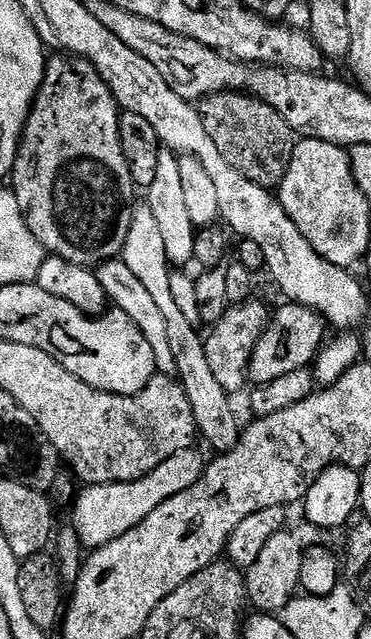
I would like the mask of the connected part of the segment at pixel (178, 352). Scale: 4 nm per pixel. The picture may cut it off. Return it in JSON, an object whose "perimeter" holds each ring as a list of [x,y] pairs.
{"perimeter":[[[146,203],[136,206],[122,259],[126,263],[126,267],[130,267],[130,271],[134,271],[136,278],[145,285],[146,291],[156,300],[162,316],[166,319],[170,348],[176,364],[175,374],[190,399],[190,407],[194,411],[199,436],[203,440],[205,437],[209,447],[216,449],[217,454],[229,453],[240,441],[242,424],[240,425],[235,411],[232,410],[232,401],[228,398],[227,391],[224,390],[225,382],[222,377],[222,382],[220,382],[220,377],[216,374],[211,359],[208,358],[210,350],[202,333],[200,337],[201,330],[192,325],[190,319],[186,319],[186,314],[179,309],[174,294],[170,291],[170,275],[174,269],[166,255],[166,242],[162,239],[162,230],[158,227],[154,211],[150,211],[150,207]]]}

